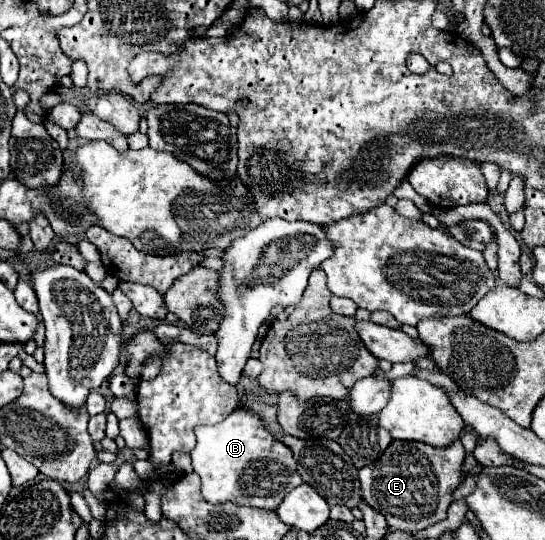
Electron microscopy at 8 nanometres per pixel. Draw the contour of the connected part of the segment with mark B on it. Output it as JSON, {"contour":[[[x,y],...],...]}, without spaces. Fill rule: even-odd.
{"contour":[[[245,409],[233,411],[217,425],[195,427],[195,437],[197,445],[191,451],[193,471],[201,477],[201,493],[207,503],[231,501],[273,511],[293,487],[303,483],[291,449],[265,431],[261,419]],[[253,461],[259,465],[251,465]]]}

